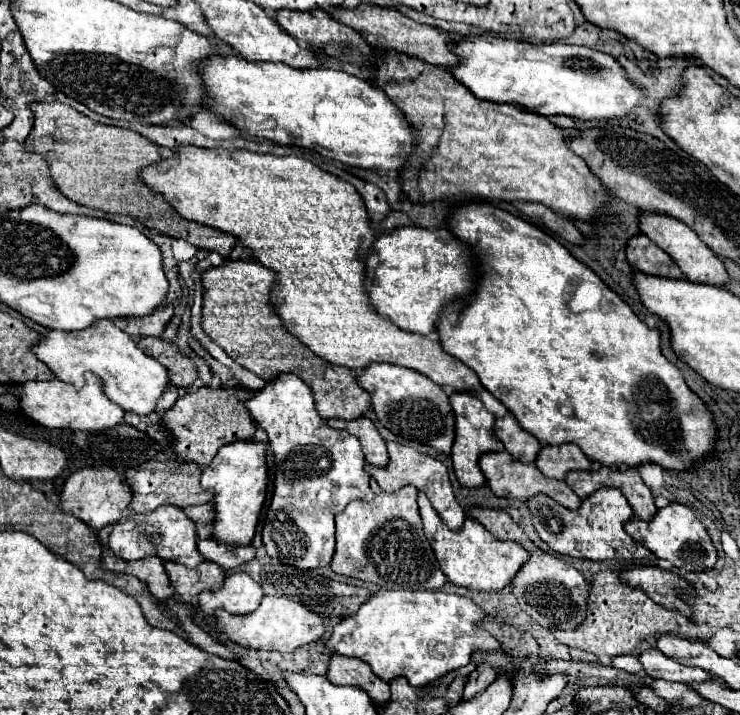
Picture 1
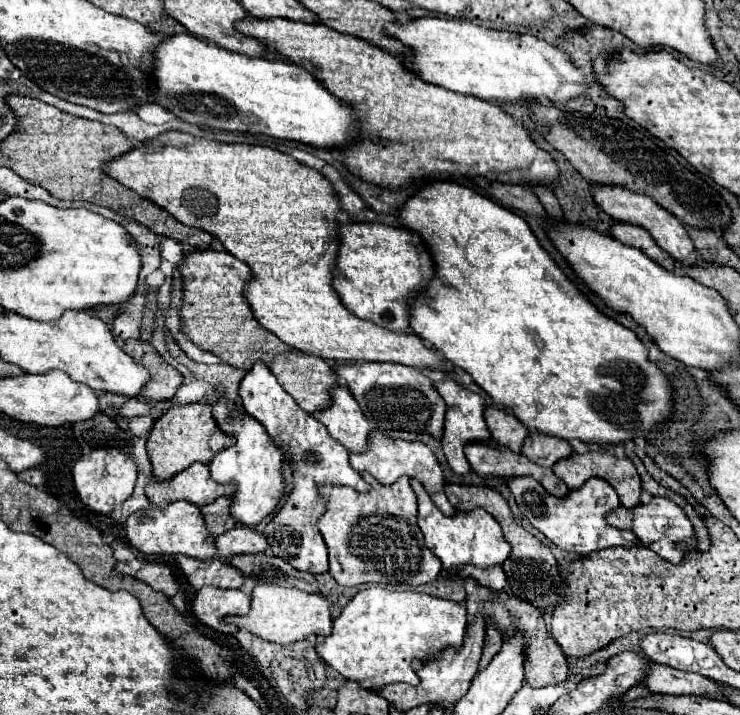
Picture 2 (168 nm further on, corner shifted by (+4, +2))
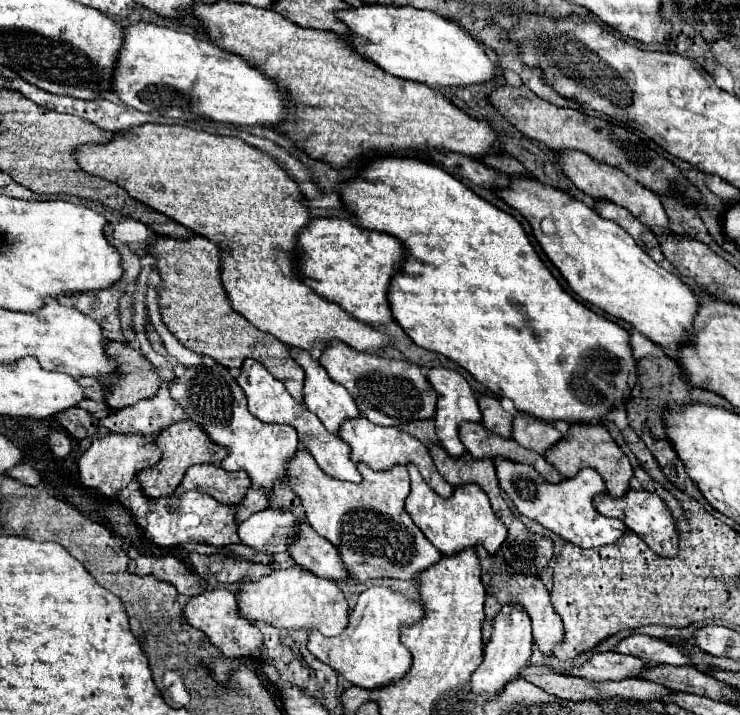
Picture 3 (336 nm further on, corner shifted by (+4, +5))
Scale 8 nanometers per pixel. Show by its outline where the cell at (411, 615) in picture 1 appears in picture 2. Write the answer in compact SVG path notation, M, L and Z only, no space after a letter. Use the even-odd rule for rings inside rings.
M379 586L359 592L335 618L333 632L319 636L315 650L321 660L363 688L387 684L419 684L413 662L425 662L447 648L459 650L465 636L465 606L421 592L391 592Z

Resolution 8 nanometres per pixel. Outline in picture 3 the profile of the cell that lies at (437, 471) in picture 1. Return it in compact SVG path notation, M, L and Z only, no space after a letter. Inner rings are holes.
M359 415L359 417L353 417L351 421L343 421L343 429L339 429L339 437L351 445L351 459L353 459L355 463L365 463L365 465L369 465L369 467L375 469L375 471L389 469L389 467L393 467L393 465L415 463L415 465L419 467L419 471L421 471L425 483L427 483L435 493L439 493L441 497L451 497L453 487L451 487L451 485L439 475L439 471L435 469L433 459L431 459L427 447L425 447L419 439L411 437L409 433L405 433L405 431L397 429L397 427L379 427L379 425L375 425L375 423L371 423L369 419L365 419L365 417Z

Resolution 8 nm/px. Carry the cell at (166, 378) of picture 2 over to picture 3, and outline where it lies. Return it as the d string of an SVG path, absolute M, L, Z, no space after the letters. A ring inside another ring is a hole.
M109 341L109 343L105 343L105 353L109 357L113 357L113 361L117 363L117 373L111 373L111 377L97 379L103 385L103 389L107 391L105 403L107 403L107 407L111 411L119 411L123 407L135 405L137 401L149 399L149 397L153 397L157 393L157 389L159 389L159 373L151 367L151 363L137 349L131 349L127 343Z

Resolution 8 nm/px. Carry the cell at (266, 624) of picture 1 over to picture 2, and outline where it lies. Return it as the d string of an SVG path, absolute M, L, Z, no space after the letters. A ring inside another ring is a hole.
M257 584L251 596L251 610L245 616L227 616L227 624L235 624L239 630L247 630L257 638L275 644L291 644L313 636L331 634L331 610L325 596L307 594L297 588L281 588Z

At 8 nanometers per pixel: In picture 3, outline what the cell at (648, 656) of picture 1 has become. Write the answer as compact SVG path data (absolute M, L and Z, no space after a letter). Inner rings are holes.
M507 603L507 605L503 605L501 611L497 613L495 621L493 621L491 639L485 645L485 659L483 659L481 667L471 677L473 693L477 693L477 695L481 695L481 693L497 695L507 681L517 679L521 667L525 667L529 663L531 645L533 645L531 619L529 619L527 611L519 603Z

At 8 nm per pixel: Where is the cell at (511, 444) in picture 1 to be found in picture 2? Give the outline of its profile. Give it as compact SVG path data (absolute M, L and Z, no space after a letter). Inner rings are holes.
M485 408L485 422L491 436L499 444L511 448L513 452L521 452L523 440L529 432L513 414L509 414L503 408Z

